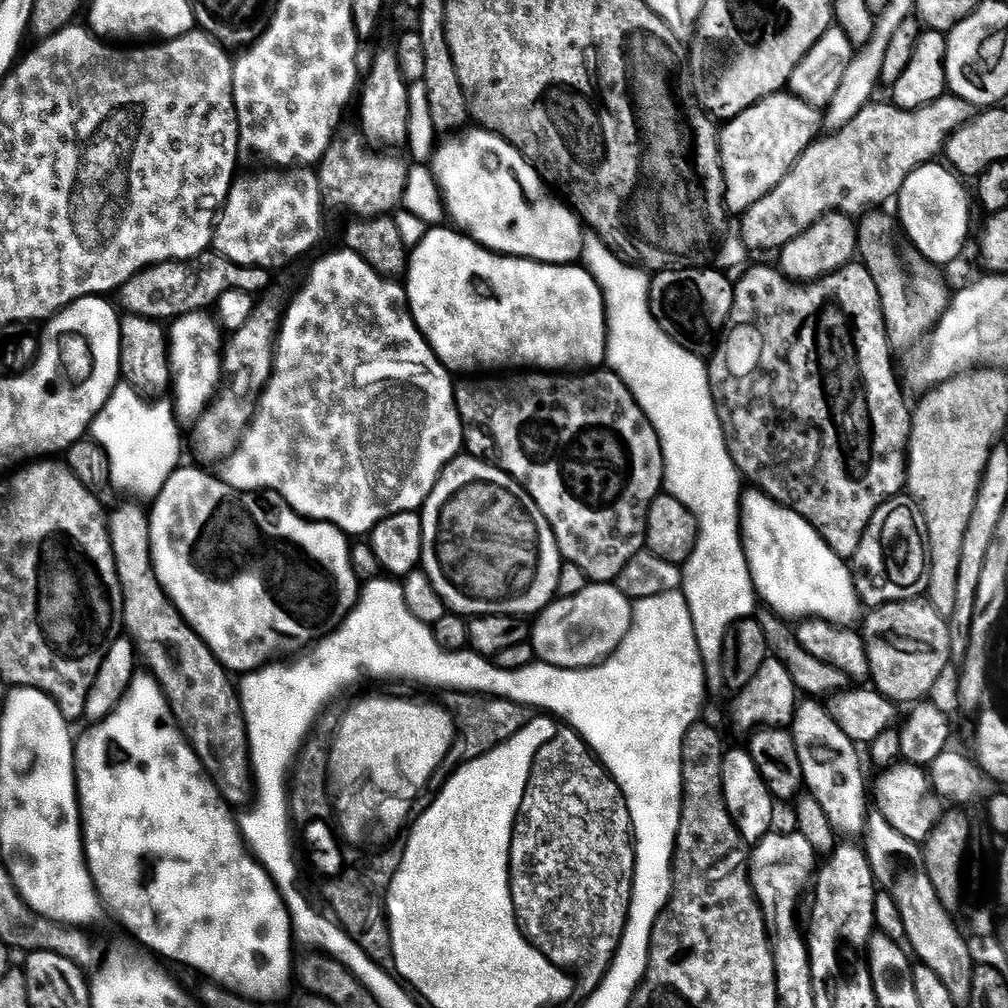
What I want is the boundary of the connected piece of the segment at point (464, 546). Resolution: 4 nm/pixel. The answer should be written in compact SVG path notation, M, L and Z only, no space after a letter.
M455 456L442 470L434 490L424 502L420 512L422 528L430 528L434 534L422 534L436 542L434 552L440 574L456 590L456 594L480 602L486 606L506 606L502 614L535 617L557 599L560 588L560 547L552 533L550 522L538 510L534 498L523 486L495 463L487 464L476 456Z

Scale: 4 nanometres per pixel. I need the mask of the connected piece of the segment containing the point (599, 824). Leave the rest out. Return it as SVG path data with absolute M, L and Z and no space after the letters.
M567 726L557 731L554 739L537 754L532 767L532 777L528 783L528 793L520 807L520 814L516 818L516 829L512 831L512 853L510 854L510 886L512 887L512 901L516 911L516 920L520 929L524 931L526 939L538 949L551 964L557 964L565 970L581 968L584 971L585 993L591 994L604 980L600 975L608 973L616 951L620 948L620 939L628 921L628 907L632 901L632 880L636 877L636 845L632 830L632 819L626 798L622 790L616 785L616 779L605 770L603 764L596 759L589 746L577 732Z

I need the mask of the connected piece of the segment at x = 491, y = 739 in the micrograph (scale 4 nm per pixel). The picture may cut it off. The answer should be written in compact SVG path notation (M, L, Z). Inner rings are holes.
M449 691L446 699L447 707L456 718L458 725L458 739L452 746L450 760L453 765L469 764L482 758L490 750L502 746L522 726L526 726L532 719L534 712L526 704L519 704L513 700L502 700L498 696L482 696L474 692Z

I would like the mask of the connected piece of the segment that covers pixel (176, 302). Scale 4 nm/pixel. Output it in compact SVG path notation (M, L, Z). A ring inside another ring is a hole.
M209 250L193 260L168 261L145 268L118 290L118 302L129 315L170 322L187 313L207 309L210 296L218 298L228 290L258 294L269 284L270 276L271 271L267 268L242 267Z

